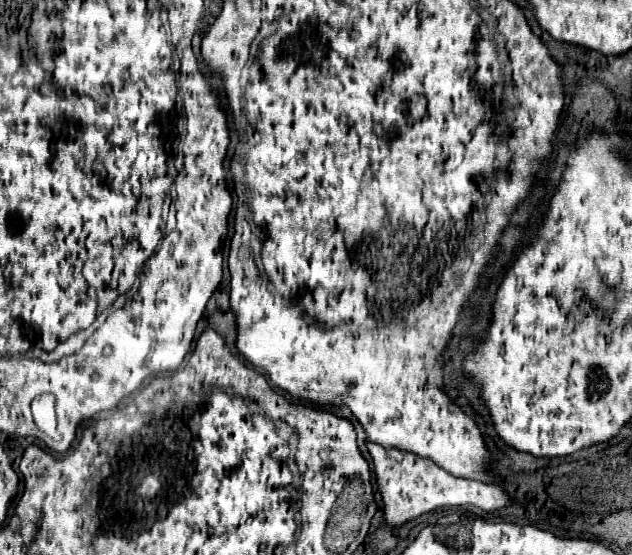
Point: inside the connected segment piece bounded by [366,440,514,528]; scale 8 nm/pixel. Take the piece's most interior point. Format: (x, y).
(410, 486)

